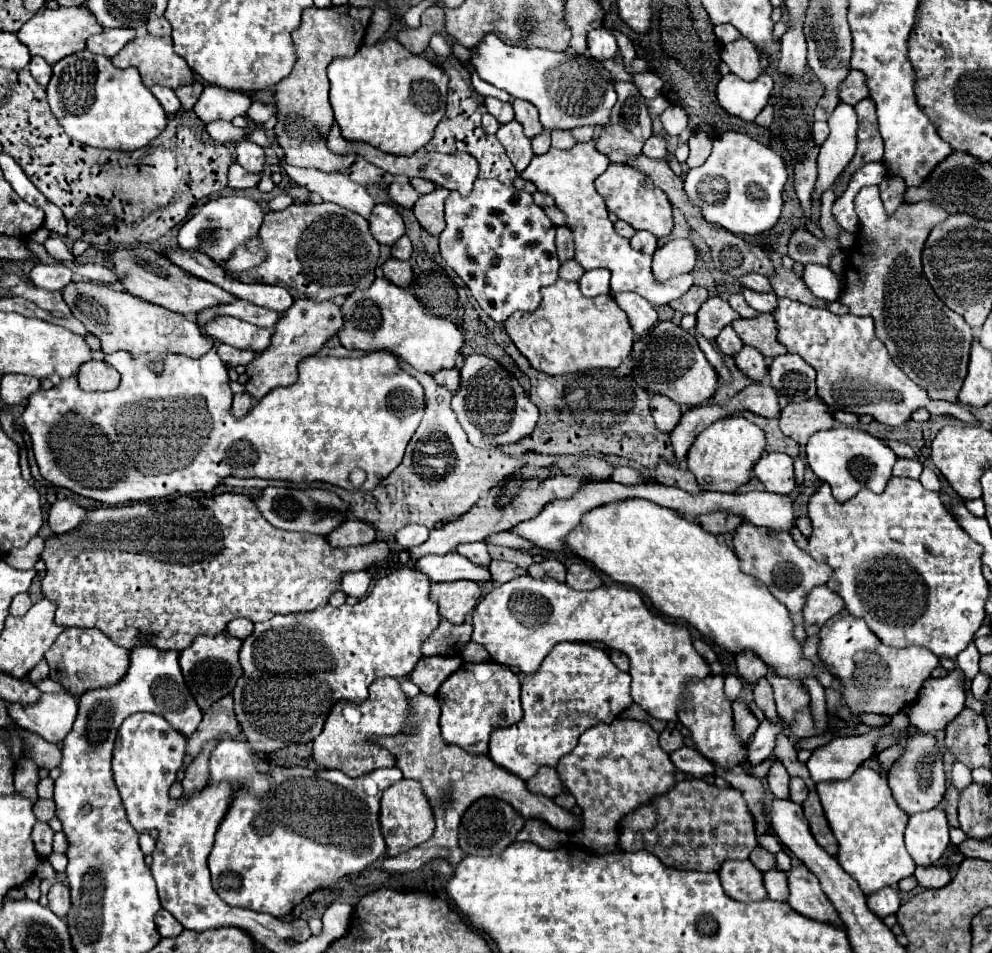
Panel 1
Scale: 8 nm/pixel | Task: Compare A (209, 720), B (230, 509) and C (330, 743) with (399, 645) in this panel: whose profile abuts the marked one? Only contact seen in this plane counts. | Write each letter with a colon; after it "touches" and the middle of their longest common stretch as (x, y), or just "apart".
A: touches (234, 712)
B: touches (291, 613)
C: touches (352, 702)

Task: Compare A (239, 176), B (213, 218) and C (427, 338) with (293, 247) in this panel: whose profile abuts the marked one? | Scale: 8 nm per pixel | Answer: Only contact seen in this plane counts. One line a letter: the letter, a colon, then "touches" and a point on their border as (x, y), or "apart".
A: apart
B: touches (261, 223)
C: touches (362, 289)

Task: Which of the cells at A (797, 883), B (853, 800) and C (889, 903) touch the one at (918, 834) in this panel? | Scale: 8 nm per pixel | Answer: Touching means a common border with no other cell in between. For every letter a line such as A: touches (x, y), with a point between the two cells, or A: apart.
A: apart
B: touches (905, 845)
C: apart

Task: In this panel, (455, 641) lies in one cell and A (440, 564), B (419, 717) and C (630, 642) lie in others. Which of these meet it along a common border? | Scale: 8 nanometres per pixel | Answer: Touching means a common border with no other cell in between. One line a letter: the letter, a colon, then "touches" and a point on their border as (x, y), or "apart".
A: apart
B: apart
C: touches (472, 628)

